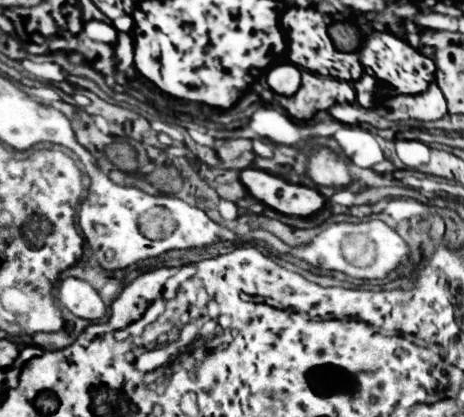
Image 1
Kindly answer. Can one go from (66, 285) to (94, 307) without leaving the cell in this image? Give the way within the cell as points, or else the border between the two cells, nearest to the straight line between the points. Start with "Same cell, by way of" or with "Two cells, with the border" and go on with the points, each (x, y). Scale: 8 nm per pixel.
Same cell, by way of (81, 292)

